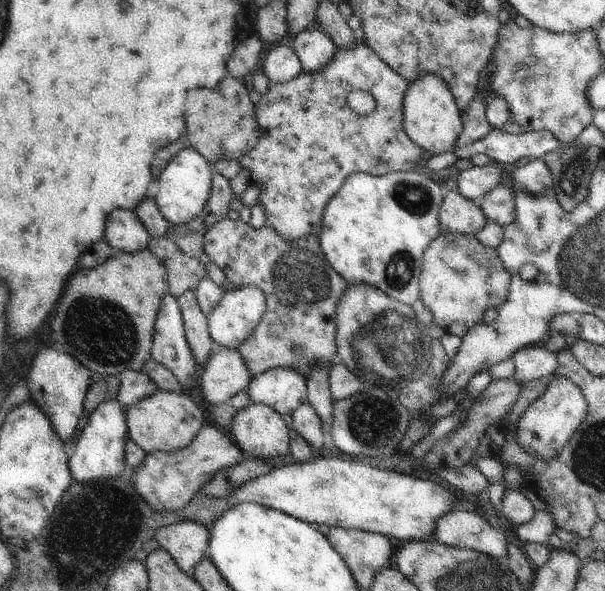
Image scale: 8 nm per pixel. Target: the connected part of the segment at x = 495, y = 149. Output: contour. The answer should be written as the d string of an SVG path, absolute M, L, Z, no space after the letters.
M492 129L486 138L461 149L456 147L454 152L463 164L475 154L486 154L501 166L514 164L521 158L537 159L562 146L549 130L526 130L522 135L513 135L502 129Z

